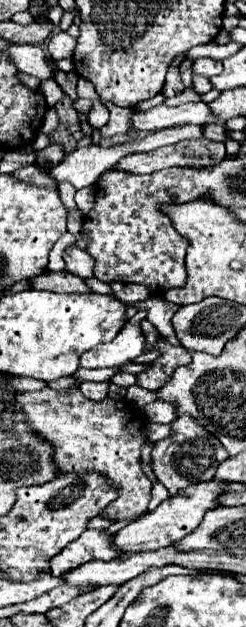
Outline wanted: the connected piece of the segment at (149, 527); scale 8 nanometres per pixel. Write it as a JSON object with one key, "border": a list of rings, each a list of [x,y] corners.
{"border":[[[213,477],[211,481],[195,483],[195,485],[181,489],[177,495],[167,497],[155,511],[149,511],[145,517],[141,517],[141,519],[129,523],[127,527],[123,527],[121,531],[117,531],[115,547],[131,553],[131,551],[153,551],[153,549],[161,549],[167,545],[175,545],[175,541],[185,537],[187,533],[191,533],[191,529],[195,529],[199,525],[199,521],[203,521],[203,515],[207,511],[219,507],[219,497],[225,493],[227,485],[229,485],[229,481],[221,481],[221,479]]]}

